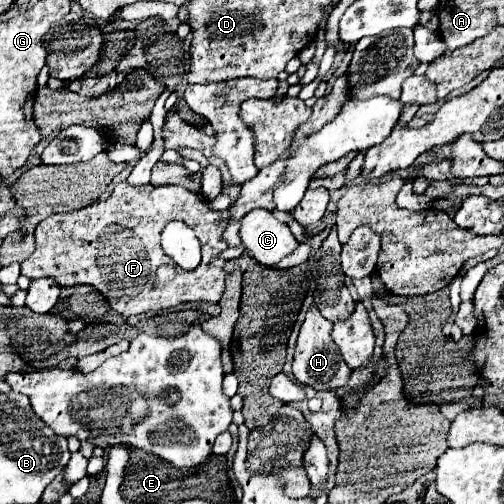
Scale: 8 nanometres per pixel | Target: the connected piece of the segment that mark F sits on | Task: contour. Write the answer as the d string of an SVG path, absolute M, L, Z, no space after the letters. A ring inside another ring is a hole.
M121 182L109 198L71 214L51 214L45 218L35 230L35 252L21 262L21 274L33 280L53 278L61 288L91 284L125 318L149 310L173 308L183 302L217 304L225 290L225 272L211 268L209 262L227 248L223 240L227 224L221 222L229 218L227 210L211 210L203 194L179 186L129 186ZM171 220L183 220L197 232L201 242L203 260L191 272L179 268L161 248L161 232ZM111 226L123 230L109 230Z

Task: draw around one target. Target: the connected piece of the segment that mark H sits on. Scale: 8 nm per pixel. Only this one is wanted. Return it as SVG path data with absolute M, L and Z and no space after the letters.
M311 306L307 312L307 318L301 326L297 346L295 346L295 360L293 360L293 376L297 382L307 384L315 390L333 390L333 388L343 388L349 378L351 378L351 368L345 364L337 344L331 338L331 328L333 324L321 316L317 306Z

